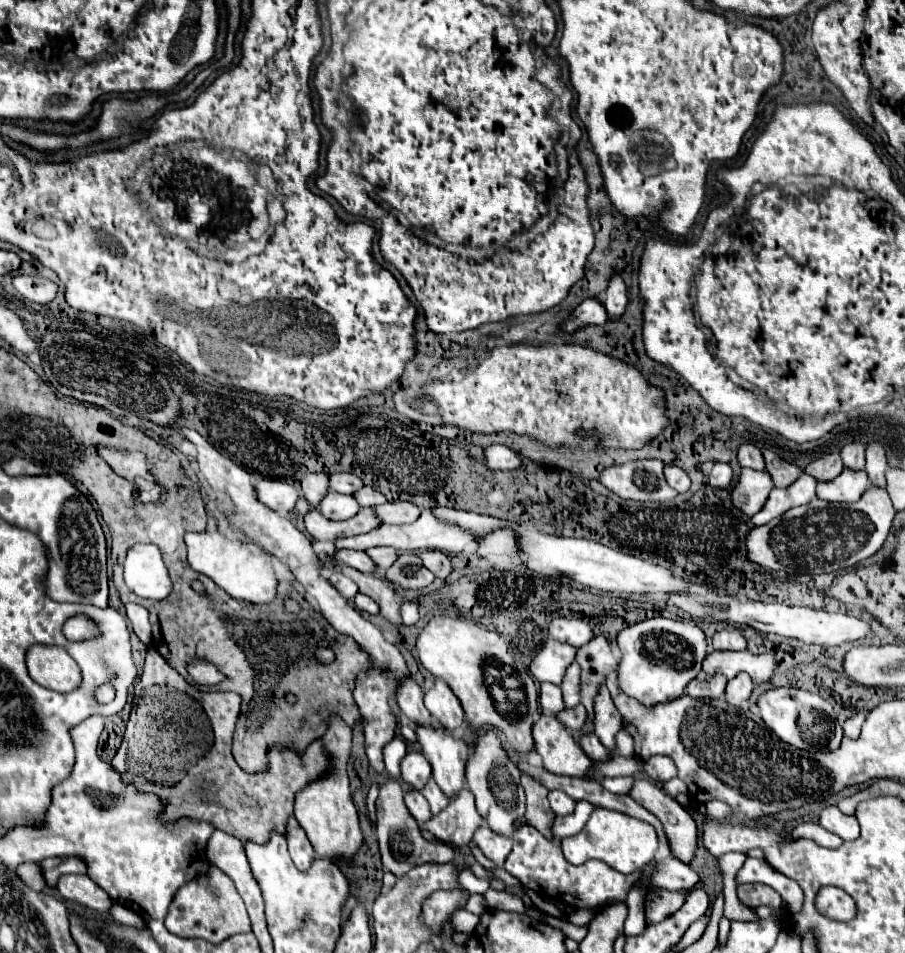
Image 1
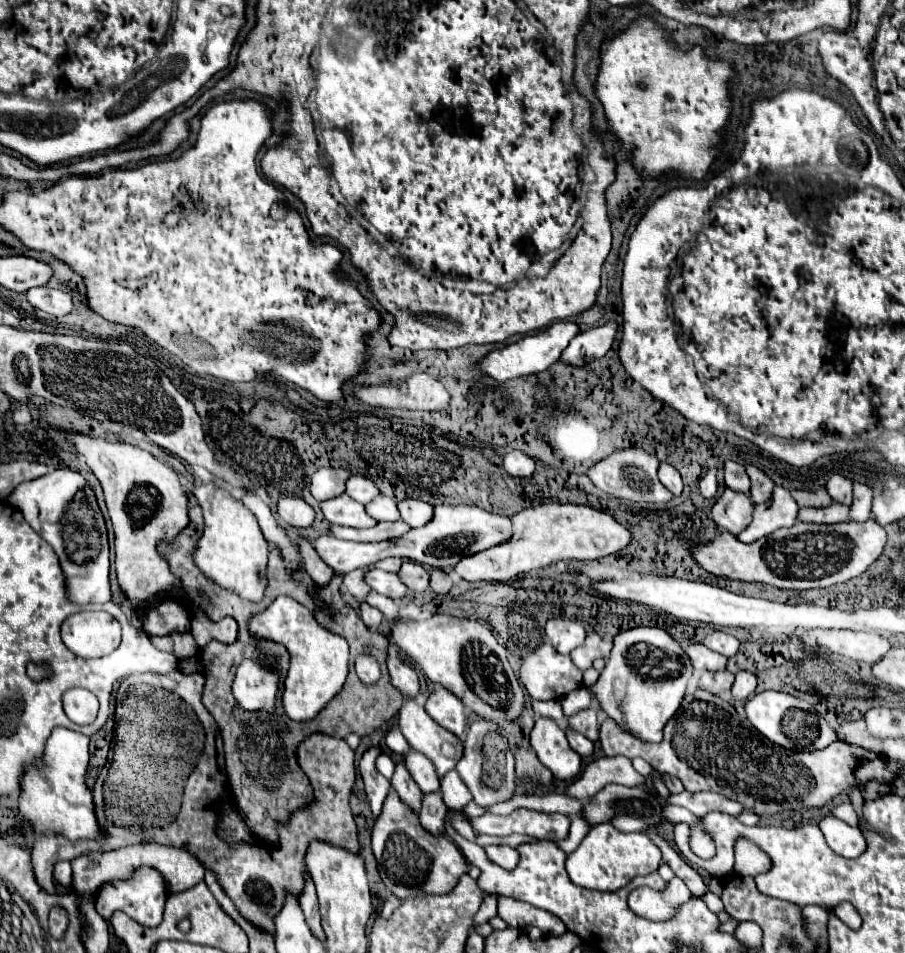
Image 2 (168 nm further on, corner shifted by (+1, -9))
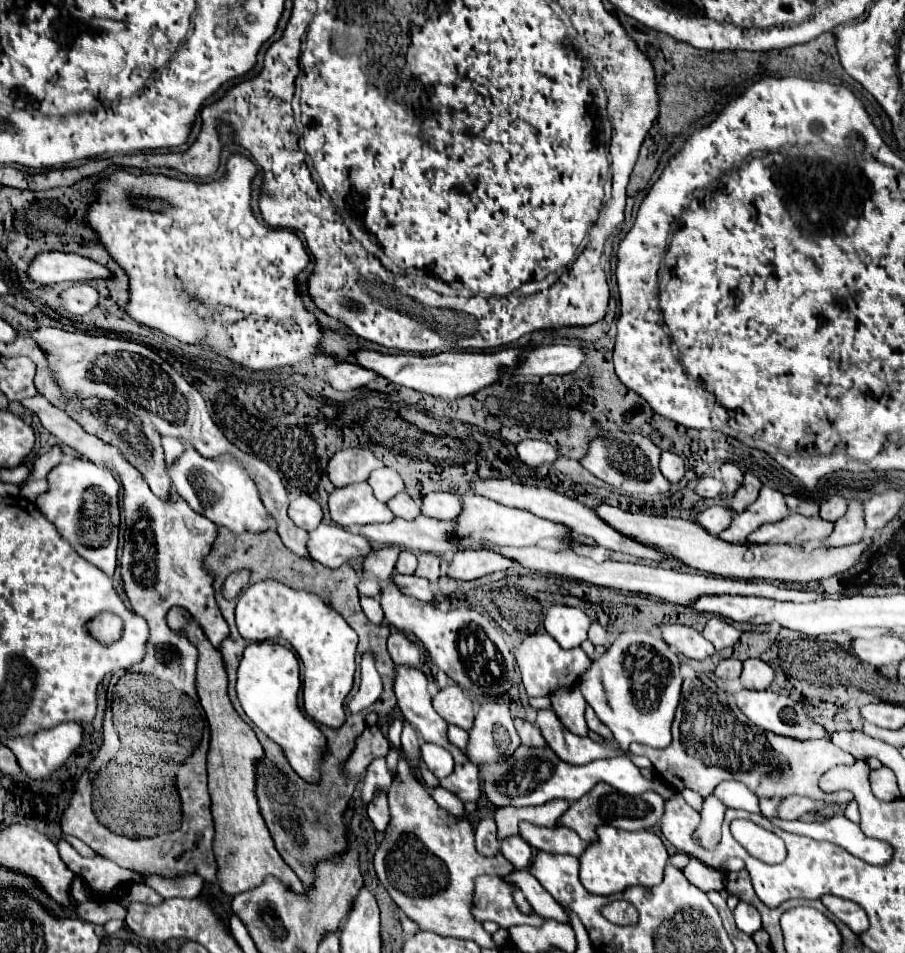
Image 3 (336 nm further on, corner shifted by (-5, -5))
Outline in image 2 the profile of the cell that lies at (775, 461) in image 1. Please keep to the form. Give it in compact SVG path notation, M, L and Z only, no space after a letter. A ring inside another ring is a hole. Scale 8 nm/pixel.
M747 465L745 467L749 479L751 479L751 489L749 489L749 497L751 501L757 505L757 503L765 503L769 497L771 497L771 491L773 491L773 481L763 473L759 471L757 467L753 465Z

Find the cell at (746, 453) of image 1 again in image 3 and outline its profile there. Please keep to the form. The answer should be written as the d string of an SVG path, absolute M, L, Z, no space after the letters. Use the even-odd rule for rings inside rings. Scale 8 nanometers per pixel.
M723 463L721 475L723 475L723 485L725 485L727 495L733 495L743 483L743 471L735 463Z

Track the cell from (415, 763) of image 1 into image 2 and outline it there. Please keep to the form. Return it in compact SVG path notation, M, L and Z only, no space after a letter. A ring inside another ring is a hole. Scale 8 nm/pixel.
M409 751L405 755L405 763L407 763L409 773L413 775L415 783L421 787L423 793L431 793L431 791L439 789L437 769L433 767L433 763L425 755L421 755L417 751Z

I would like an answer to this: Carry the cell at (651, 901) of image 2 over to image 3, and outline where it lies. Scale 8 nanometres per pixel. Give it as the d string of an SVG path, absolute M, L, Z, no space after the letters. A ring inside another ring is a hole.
M691 857L689 865L685 867L685 877L687 877L687 881L691 881L693 885L697 885L703 891L711 891L711 889L721 891L725 887L725 875L707 867L705 863L697 861L695 857Z

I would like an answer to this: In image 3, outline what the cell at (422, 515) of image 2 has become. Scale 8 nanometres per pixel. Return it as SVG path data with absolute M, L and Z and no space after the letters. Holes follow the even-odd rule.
M429 493L421 499L421 515L431 517L431 519L455 519L461 511L459 495L451 493Z

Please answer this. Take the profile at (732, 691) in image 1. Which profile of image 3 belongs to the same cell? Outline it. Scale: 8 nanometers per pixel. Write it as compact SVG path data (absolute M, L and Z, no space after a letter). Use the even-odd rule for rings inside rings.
M761 659L743 661L741 685L745 689L769 689L773 683L773 669Z

